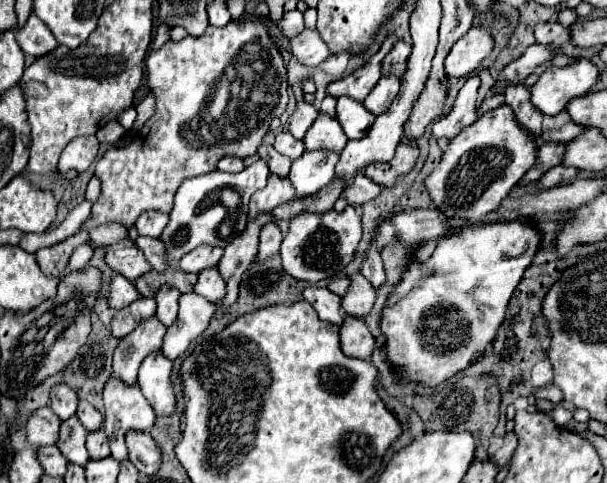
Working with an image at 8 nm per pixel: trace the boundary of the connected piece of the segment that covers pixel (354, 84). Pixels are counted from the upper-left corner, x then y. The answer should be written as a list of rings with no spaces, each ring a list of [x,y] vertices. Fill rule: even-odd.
[[[388,36],[380,50],[366,62],[362,64],[356,72],[340,78],[340,80],[334,80],[328,84],[328,94],[332,94],[334,98],[340,98],[340,96],[352,96],[356,100],[364,100],[370,90],[376,86],[376,82],[380,80],[380,62],[382,58],[390,52],[390,48],[394,46],[396,42],[396,36]]]

